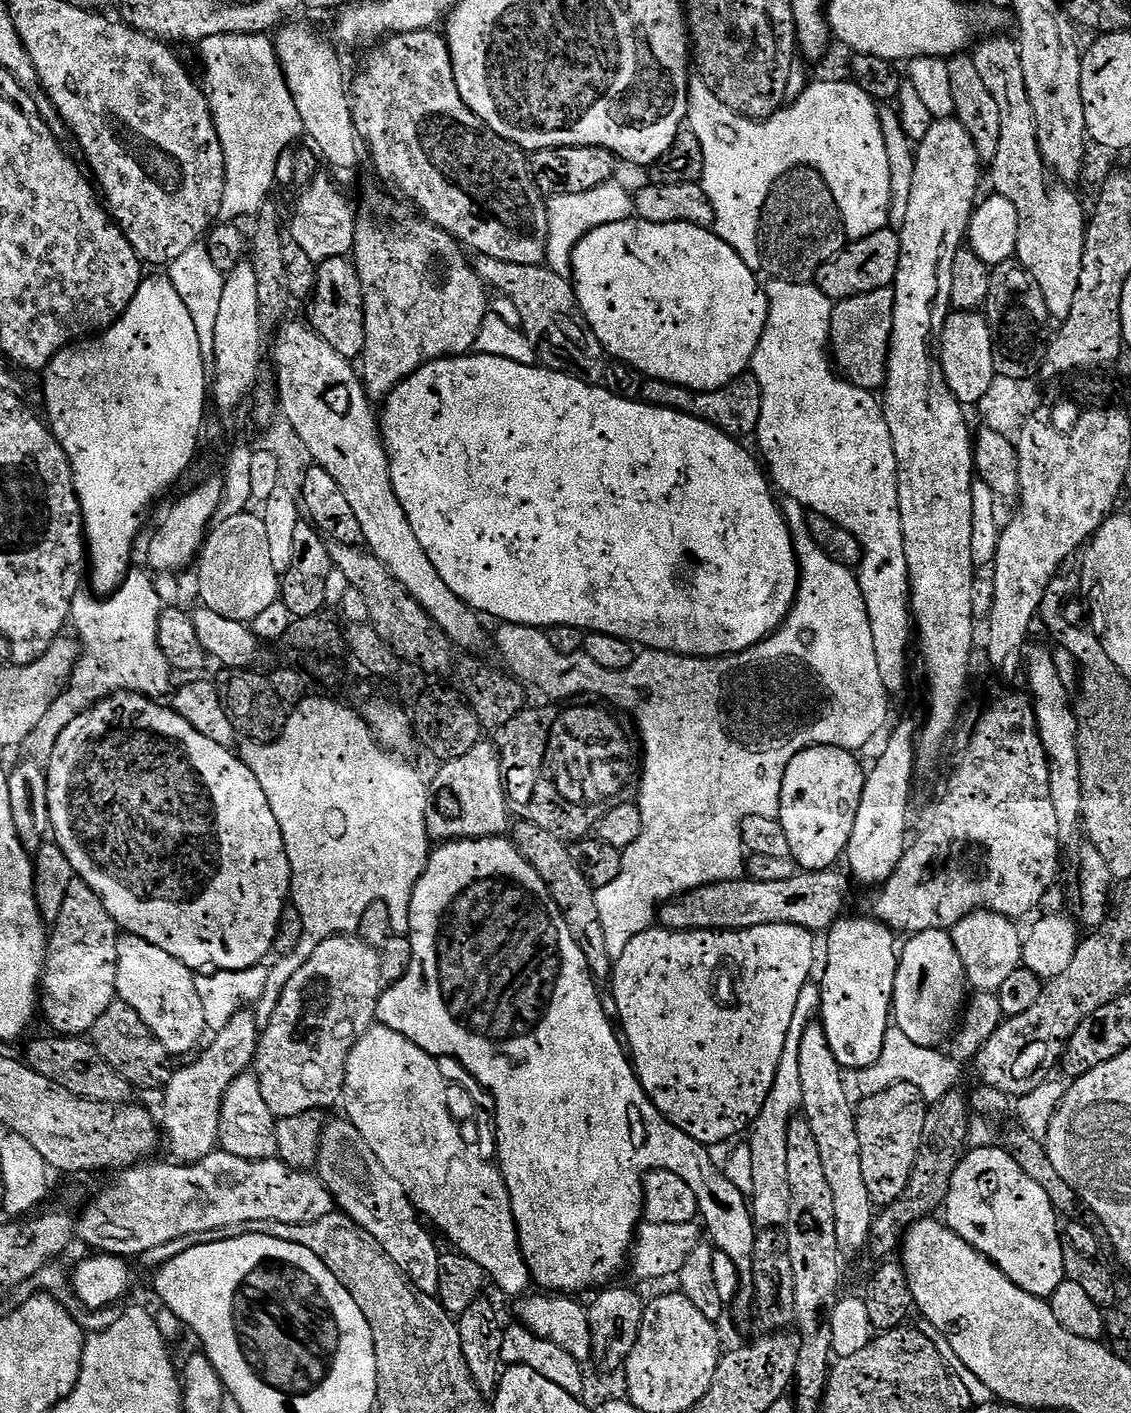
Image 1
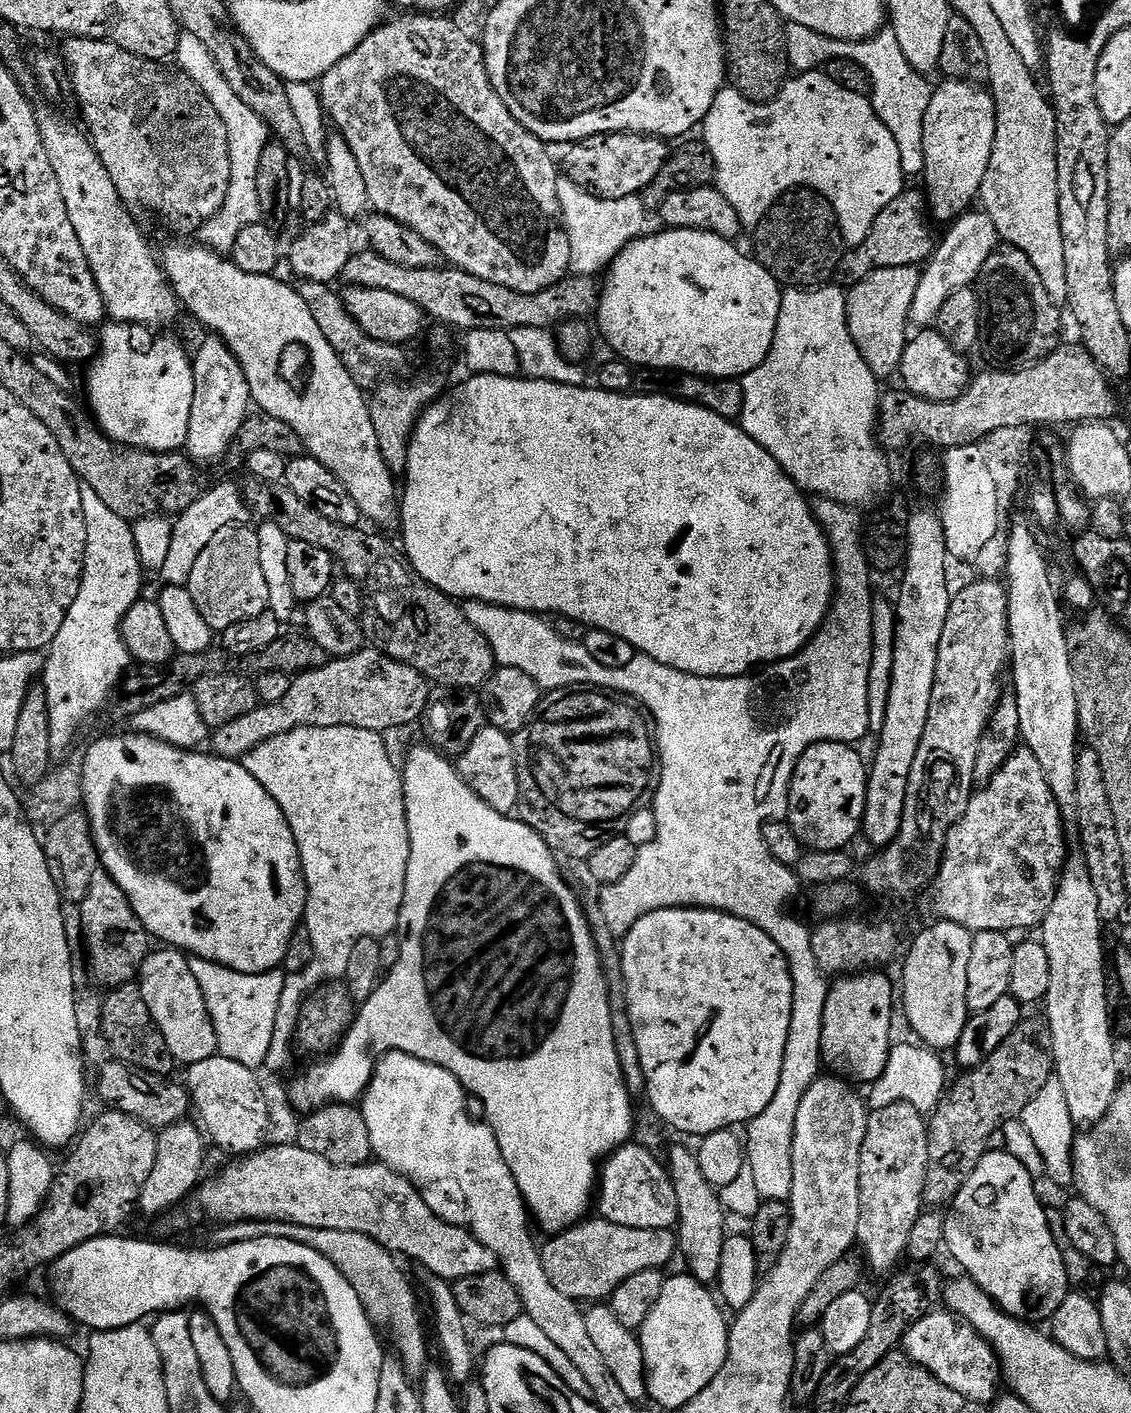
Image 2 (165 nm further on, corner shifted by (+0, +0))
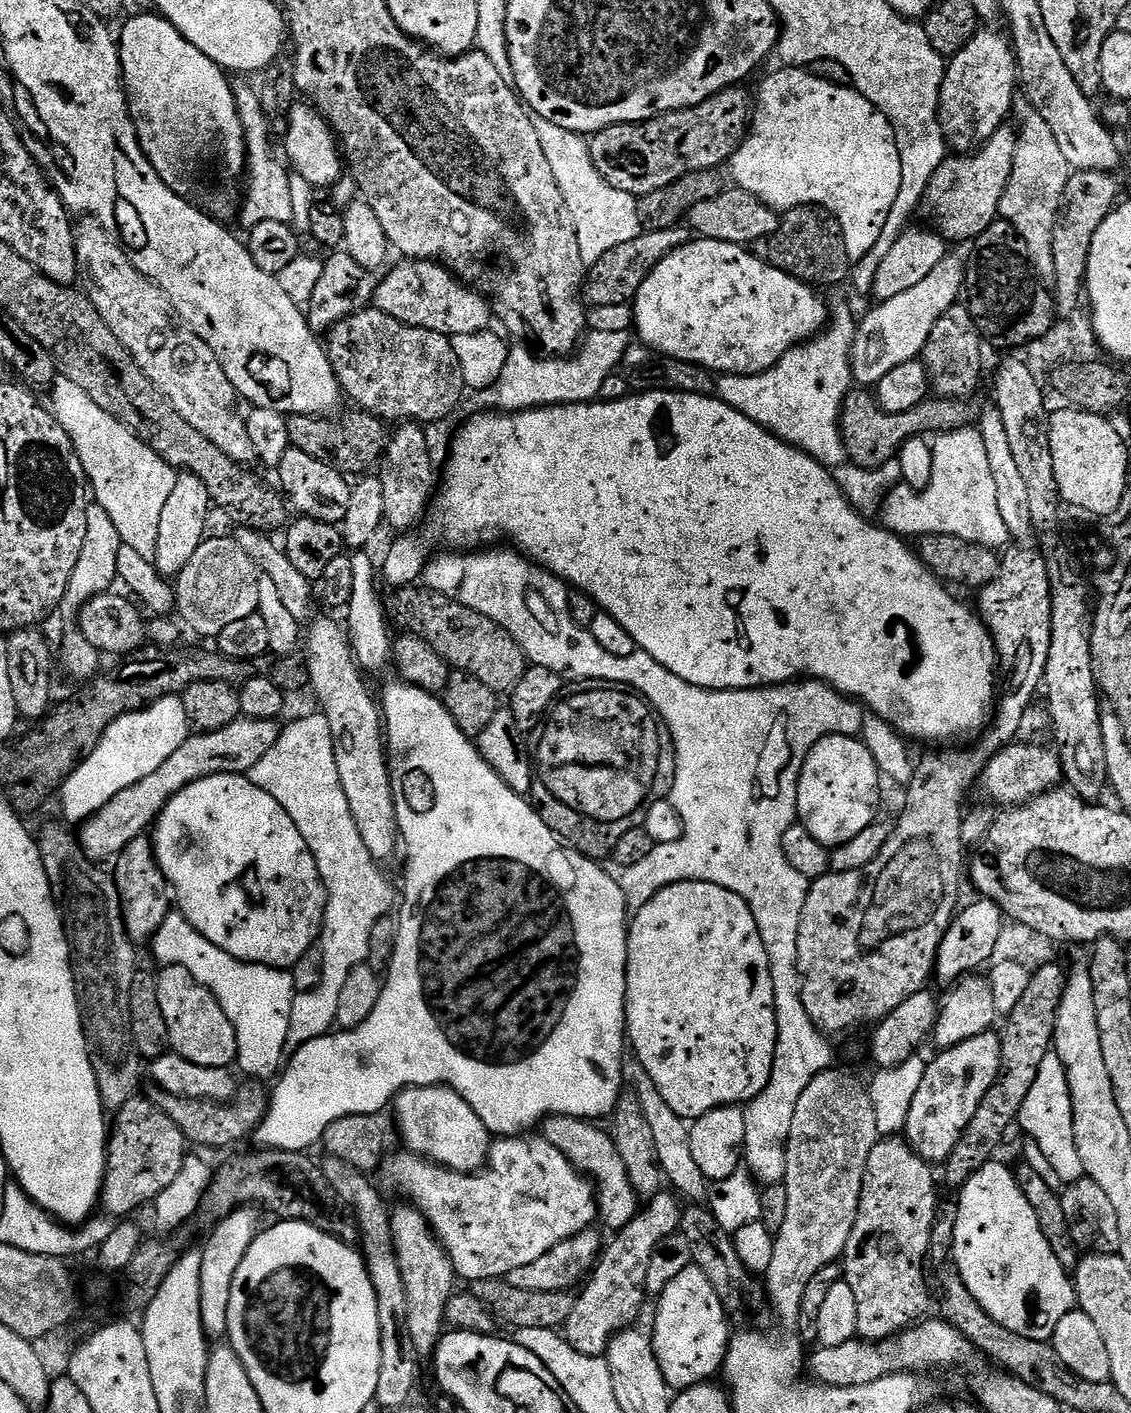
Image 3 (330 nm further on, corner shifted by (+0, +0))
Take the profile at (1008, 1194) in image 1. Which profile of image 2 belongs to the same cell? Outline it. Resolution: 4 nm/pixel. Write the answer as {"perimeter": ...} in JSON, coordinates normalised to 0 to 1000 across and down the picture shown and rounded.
{"perimeter":[[[871,815],[861,831],[858,831],[854,839],[851,839],[837,856],[835,880],[842,885],[843,890],[852,897],[851,902],[864,909],[890,931],[908,935],[912,929],[909,916],[913,914],[916,917],[923,917],[916,929],[923,936],[927,936],[944,916],[946,909],[939,887],[932,879],[930,867],[927,865],[925,852],[920,850],[916,839],[917,836],[908,829],[907,826],[893,816]]]}

